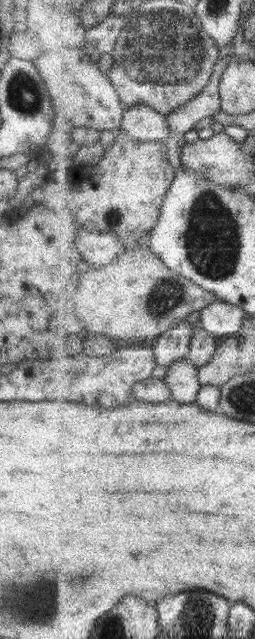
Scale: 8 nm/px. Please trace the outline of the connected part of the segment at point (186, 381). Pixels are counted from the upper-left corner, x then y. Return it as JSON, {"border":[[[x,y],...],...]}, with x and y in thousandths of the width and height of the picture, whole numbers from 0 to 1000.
{"border":[[[733,560],[675,568],[643,595],[667,603],[678,624],[710,632],[769,631],[792,599],[776,577]]]}

